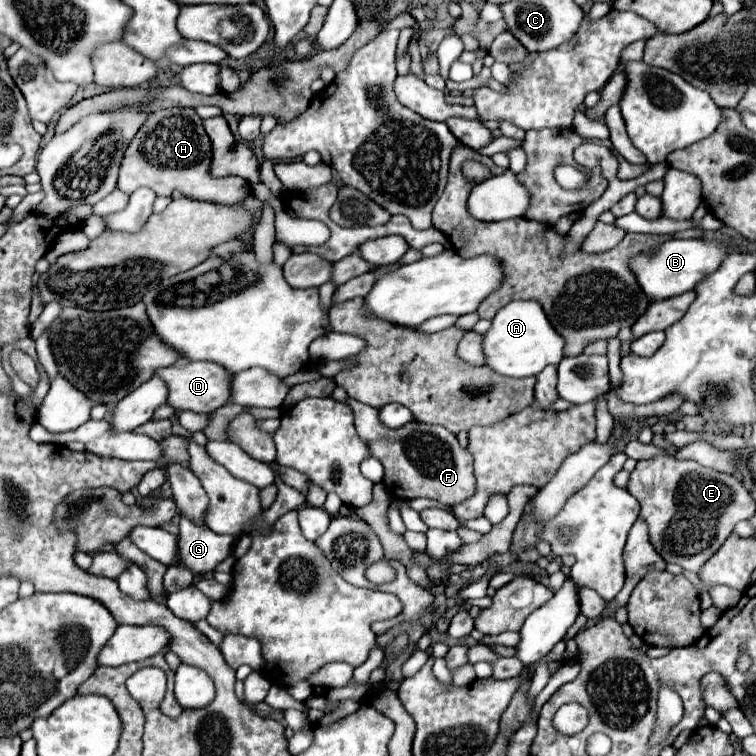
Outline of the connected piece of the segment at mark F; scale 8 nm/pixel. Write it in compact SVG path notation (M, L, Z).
M357 400L347 402L355 412L355 428L359 438L369 446L371 456L375 456L383 468L383 484L385 490L395 498L441 498L437 502L445 502L453 506L475 492L475 476L473 476L473 456L467 448L457 442L457 436L441 426L409 422L401 428L387 428L379 420L379 410Z

